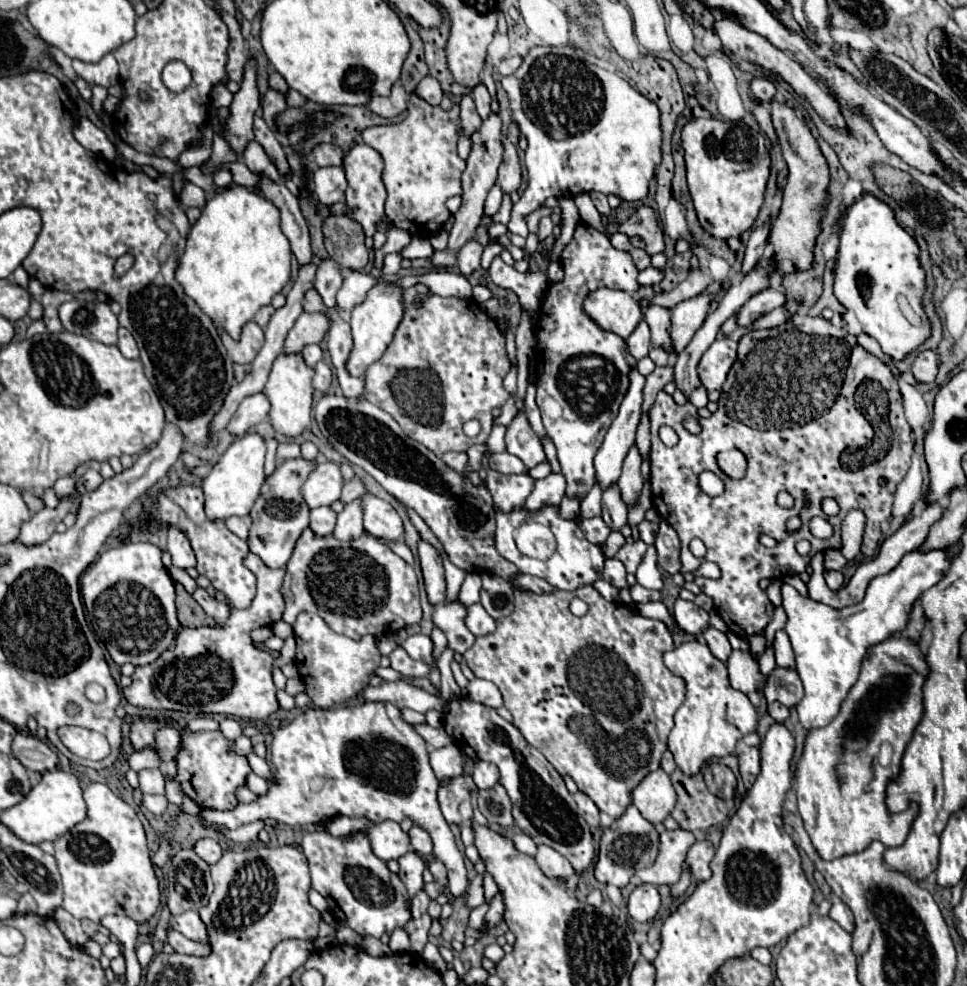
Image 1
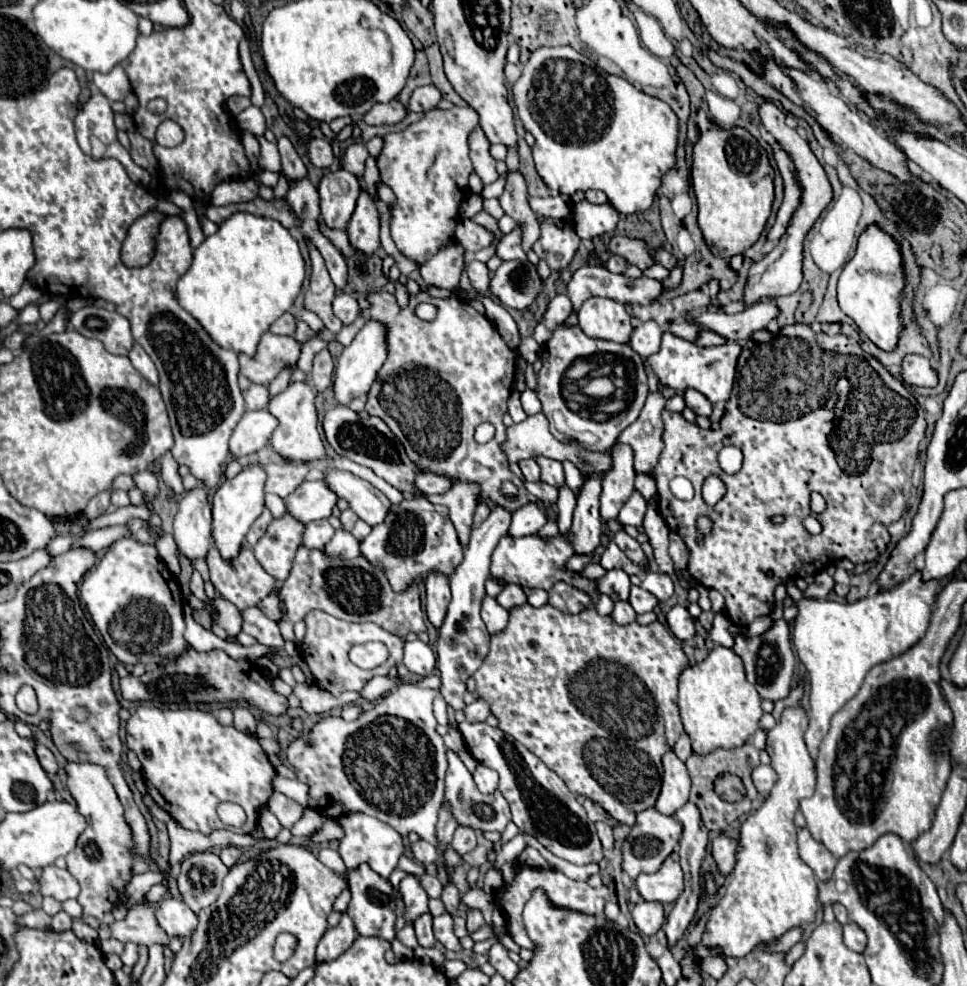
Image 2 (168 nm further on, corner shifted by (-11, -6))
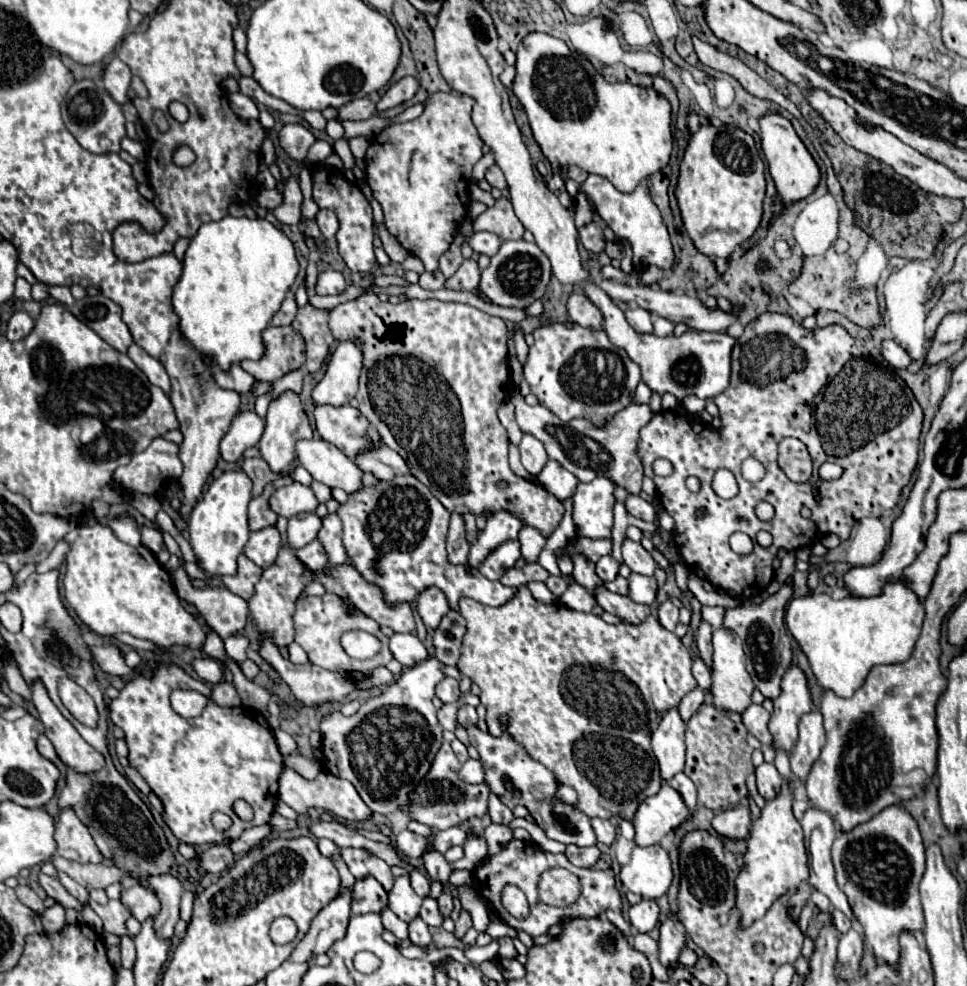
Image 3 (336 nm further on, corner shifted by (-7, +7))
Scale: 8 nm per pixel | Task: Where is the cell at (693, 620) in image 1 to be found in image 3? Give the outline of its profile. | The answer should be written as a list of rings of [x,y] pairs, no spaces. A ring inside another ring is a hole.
[[[665,600],[665,602],[661,602],[661,606],[657,610],[657,618],[665,630],[673,632],[675,626],[679,624],[679,608],[675,604],[671,604],[669,600]]]

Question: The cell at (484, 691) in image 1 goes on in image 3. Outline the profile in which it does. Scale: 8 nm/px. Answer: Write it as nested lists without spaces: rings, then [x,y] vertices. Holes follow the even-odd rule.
[[[463,706],[461,710],[459,710],[459,724],[463,726],[463,728],[469,728],[469,726],[477,726],[477,722],[479,722],[479,718],[477,718],[477,712],[475,712],[475,708],[473,706]]]

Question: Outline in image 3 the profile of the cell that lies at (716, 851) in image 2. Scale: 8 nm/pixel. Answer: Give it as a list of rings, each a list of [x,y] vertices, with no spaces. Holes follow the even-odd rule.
[[[747,806],[727,808],[713,818],[713,828],[727,838],[747,838],[751,832],[751,810]]]

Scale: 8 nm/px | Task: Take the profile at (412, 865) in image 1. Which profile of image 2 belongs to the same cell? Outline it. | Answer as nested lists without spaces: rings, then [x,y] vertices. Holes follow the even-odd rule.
[[[407,875],[399,883],[399,891],[401,891],[401,897],[405,901],[405,909],[409,913],[409,923],[413,923],[421,913],[427,911],[429,895],[427,895],[427,891],[423,889],[421,881],[415,875]]]

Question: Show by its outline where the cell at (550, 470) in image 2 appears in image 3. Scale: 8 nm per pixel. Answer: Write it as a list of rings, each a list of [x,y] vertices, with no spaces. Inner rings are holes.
[[[555,460],[547,462],[547,466],[537,476],[537,480],[547,492],[551,492],[561,502],[571,498],[575,494],[577,484],[579,484],[577,476],[573,476],[569,470],[561,468],[561,464],[557,464]]]

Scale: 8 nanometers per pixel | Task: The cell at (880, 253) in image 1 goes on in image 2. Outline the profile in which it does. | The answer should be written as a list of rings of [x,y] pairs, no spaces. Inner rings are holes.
[[[869,225],[857,243],[853,259],[843,267],[837,287],[837,299],[845,315],[849,315],[859,331],[867,335],[879,349],[895,351],[903,331],[901,323],[901,299],[905,295],[905,271],[901,245],[879,225]]]

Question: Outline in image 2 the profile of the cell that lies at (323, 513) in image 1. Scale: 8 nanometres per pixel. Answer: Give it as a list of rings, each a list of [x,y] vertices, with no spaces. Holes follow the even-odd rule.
[[[311,521],[305,525],[305,533],[303,533],[303,545],[309,549],[323,549],[331,537],[333,537],[335,529],[331,527],[331,523],[325,521]]]

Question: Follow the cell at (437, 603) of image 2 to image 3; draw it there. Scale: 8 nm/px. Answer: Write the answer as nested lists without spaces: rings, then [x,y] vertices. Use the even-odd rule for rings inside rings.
[[[427,588],[419,600],[417,600],[417,612],[425,624],[427,630],[435,630],[441,622],[441,618],[449,612],[449,606],[445,604],[445,596],[437,592],[435,588]]]

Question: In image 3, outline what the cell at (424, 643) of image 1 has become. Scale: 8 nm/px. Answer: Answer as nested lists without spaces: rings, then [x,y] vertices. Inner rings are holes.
[[[393,634],[389,638],[389,650],[395,660],[409,668],[429,658],[423,642],[415,634]]]

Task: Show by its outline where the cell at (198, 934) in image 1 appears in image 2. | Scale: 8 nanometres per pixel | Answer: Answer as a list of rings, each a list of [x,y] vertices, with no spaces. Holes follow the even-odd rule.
[[[163,899],[157,909],[157,921],[159,925],[171,935],[171,937],[189,937],[197,929],[197,915],[179,899]]]

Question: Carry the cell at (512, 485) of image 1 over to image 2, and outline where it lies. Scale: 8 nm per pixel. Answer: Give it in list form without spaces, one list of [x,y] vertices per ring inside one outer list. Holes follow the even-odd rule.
[[[495,505],[491,509],[491,515],[471,531],[469,545],[465,549],[461,565],[455,569],[451,575],[451,593],[453,599],[449,603],[445,621],[439,629],[439,639],[437,639],[437,669],[441,673],[441,695],[445,703],[449,703],[453,709],[463,709],[463,693],[465,693],[465,681],[479,669],[483,659],[489,653],[489,631],[485,629],[485,623],[481,621],[481,601],[485,597],[485,581],[489,579],[489,561],[491,553],[497,547],[501,535],[509,531],[511,525],[511,511],[507,511],[501,505]]]

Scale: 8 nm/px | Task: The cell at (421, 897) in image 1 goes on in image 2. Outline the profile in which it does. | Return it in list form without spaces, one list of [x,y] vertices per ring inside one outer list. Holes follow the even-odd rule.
[[[423,913],[423,915],[421,915],[419,919],[415,919],[415,923],[413,923],[421,947],[433,947],[433,945],[435,945],[435,937],[433,937],[433,931],[431,931],[431,921],[433,921],[431,913]]]

